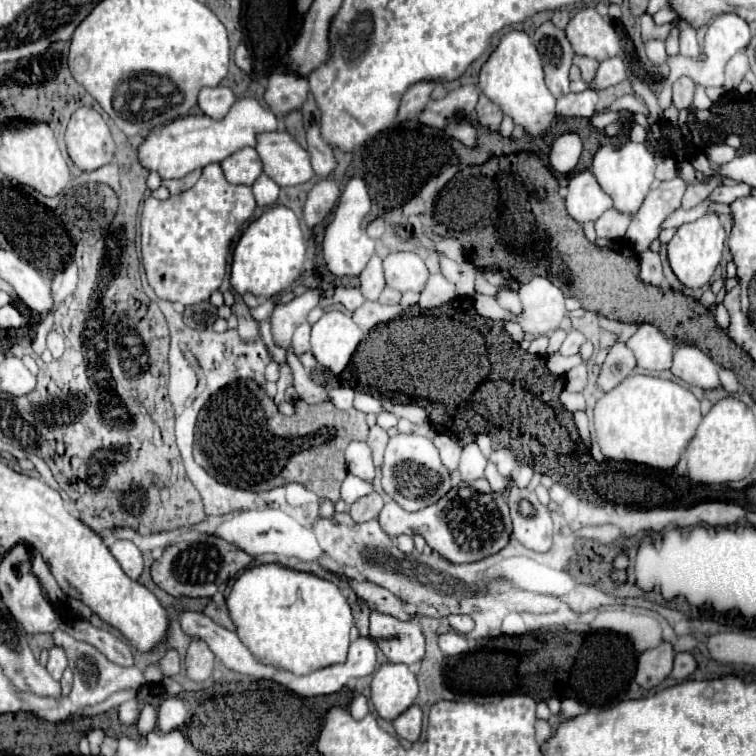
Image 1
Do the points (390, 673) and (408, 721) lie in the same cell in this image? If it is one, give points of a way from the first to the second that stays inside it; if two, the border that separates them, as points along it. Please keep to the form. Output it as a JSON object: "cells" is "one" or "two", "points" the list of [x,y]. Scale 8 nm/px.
{"cells":"two","points":[[390,723],[416,703]]}

